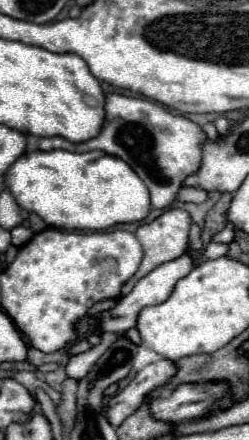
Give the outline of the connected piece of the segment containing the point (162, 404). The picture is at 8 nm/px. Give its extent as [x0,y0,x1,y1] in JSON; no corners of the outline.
[150,383,226,423]

